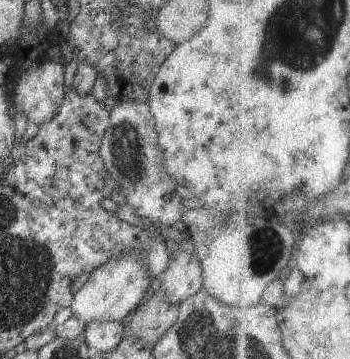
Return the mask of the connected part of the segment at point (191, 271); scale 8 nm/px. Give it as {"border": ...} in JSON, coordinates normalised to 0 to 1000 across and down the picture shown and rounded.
{"border":[[[520,699],[509,713],[494,716],[483,702],[486,727],[469,760],[443,783],[443,802],[466,808],[486,844],[511,847],[531,838],[543,825],[560,822],[580,808],[580,766],[571,730],[560,710],[543,710]]]}

